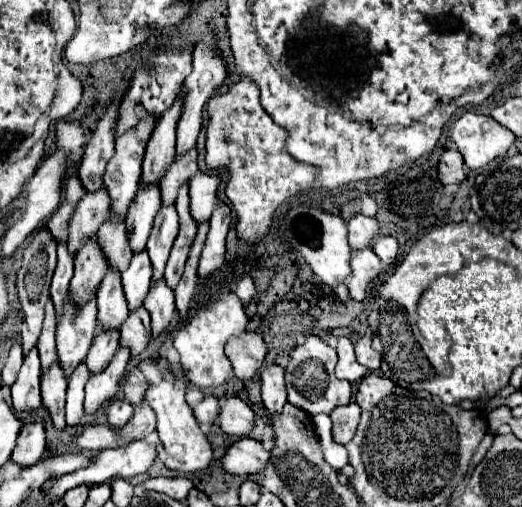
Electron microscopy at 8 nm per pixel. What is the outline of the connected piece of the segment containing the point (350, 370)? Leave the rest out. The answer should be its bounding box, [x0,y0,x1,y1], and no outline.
[335,338,367,382]

